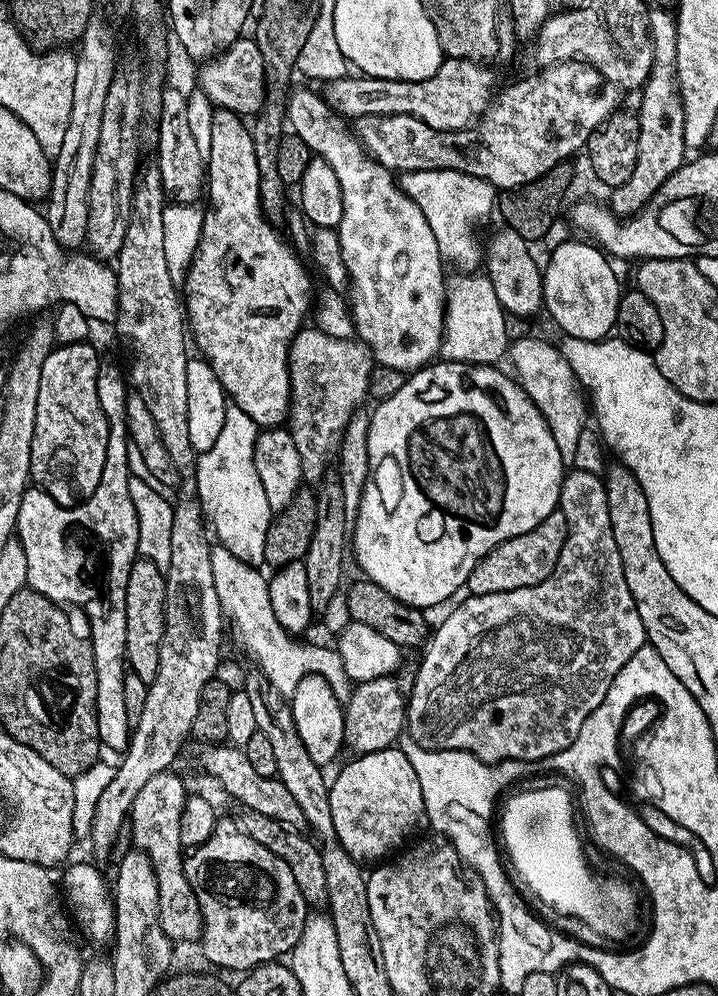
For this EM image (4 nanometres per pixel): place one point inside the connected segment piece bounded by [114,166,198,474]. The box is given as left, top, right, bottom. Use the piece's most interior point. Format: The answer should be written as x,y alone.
151,318

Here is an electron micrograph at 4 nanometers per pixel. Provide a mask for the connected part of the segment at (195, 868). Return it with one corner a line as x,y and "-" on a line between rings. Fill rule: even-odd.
217,819
214,834
184,856
184,873
204,919
198,947
213,964
213,969
229,968
235,974
244,974
260,964
287,957
300,941
310,915
310,905
304,899
302,890
298,890
298,882
294,882
294,874
290,874
290,866
286,866
286,862
282,862
282,858
266,846
258,846
258,842
242,831
235,819

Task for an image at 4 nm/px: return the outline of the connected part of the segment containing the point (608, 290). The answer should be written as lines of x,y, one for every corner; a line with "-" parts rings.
568,240
565,244
558,245
553,250
548,264
546,260
543,265
544,308
552,315
553,322
561,328
564,336
583,340
603,340
615,329
622,287
620,288
620,280
612,269
613,261
595,243
580,240

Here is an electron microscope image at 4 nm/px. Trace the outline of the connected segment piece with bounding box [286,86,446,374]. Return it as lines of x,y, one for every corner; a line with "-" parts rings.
293,87
288,95
288,113
287,127
295,135
300,137
306,146
310,146
313,154
320,156
326,162
330,162
334,174
338,174
338,182
342,182
342,222
339,226
339,234
342,246
342,258
346,262
348,271
348,282
350,285
350,309
355,335
363,341
364,345
372,351
375,363
386,367
393,367
404,373
411,374
420,371
421,368
427,368
440,355
440,344
444,338
444,316
445,316
445,279
446,269
445,261
442,259
438,250
438,242
434,238
434,230
430,230
430,222
426,222
426,214
415,202
400,189
397,177
388,168
383,168
374,157
370,156
363,144
356,139
351,131
344,129
345,121
337,113
332,111
328,101
324,99
319,91
311,92
308,88

